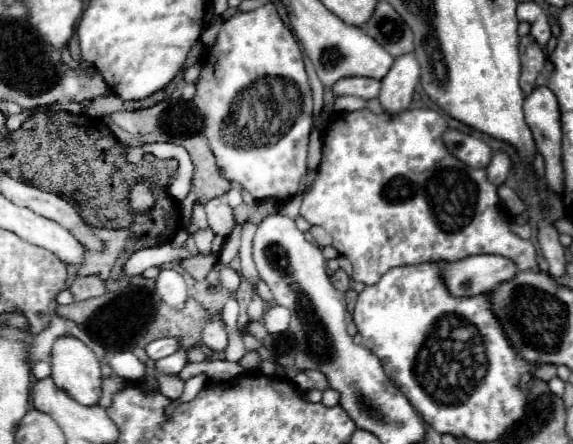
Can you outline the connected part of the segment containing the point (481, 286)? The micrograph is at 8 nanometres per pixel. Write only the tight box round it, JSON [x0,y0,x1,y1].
[440,255,516,297]

